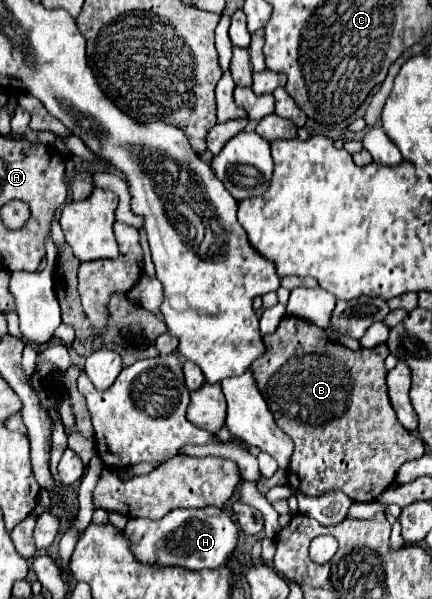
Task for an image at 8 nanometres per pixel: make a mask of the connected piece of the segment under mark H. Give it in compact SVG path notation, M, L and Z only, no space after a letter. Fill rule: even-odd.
M205 506L199 510L179 508L171 510L161 520L129 518L125 532L131 536L133 552L141 562L159 566L183 566L189 570L221 568L229 564L239 538L237 524L217 506Z

